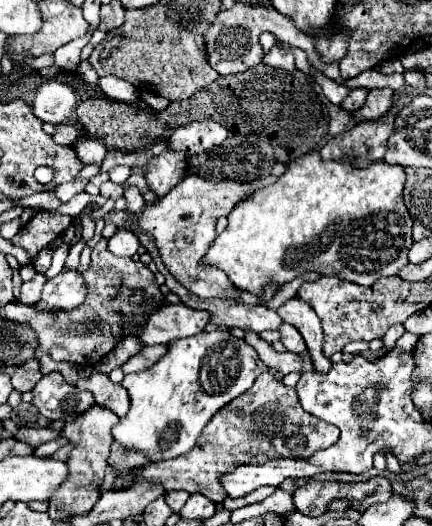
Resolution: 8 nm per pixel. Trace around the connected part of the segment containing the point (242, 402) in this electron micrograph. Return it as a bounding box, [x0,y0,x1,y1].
[116,372,340,504]

